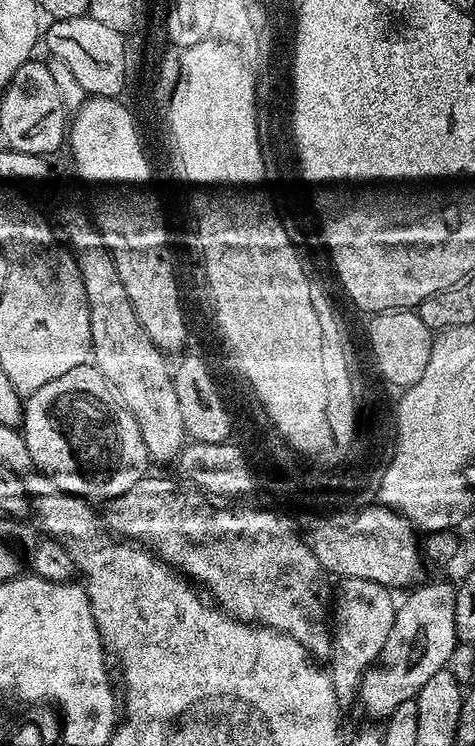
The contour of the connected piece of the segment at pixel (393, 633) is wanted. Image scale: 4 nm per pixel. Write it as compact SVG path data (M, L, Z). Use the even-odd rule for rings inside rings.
M421 583L407 593L408 601L397 607L394 626L391 627L390 636L386 639L385 648L381 650L378 663L368 669L361 678L358 695L359 703L372 716L387 718L402 706L402 702L415 700L416 695L426 686L426 682L433 674L445 671L449 667L449 660L458 643L454 630L454 598L456 589L448 584Z

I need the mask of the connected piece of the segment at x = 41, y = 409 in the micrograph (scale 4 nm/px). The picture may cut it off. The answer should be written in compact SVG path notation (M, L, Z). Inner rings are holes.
M91 362L74 370L66 370L62 378L46 382L46 386L27 397L22 433L30 456L36 463L36 469L46 478L50 478L50 482L54 482L58 490L80 496L89 502L107 502L126 494L126 490L130 490L134 482L150 472L146 442L142 442L142 430L138 430L138 422L134 422L130 410L122 406L115 390Z

